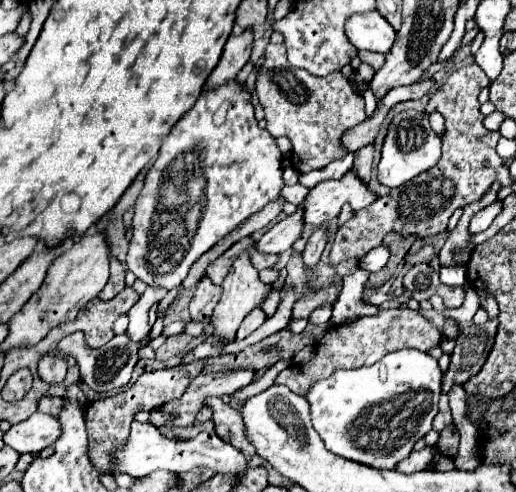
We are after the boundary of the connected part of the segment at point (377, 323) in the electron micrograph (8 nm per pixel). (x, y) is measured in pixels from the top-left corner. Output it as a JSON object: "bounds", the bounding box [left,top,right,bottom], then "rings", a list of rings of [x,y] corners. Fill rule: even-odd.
{"bounds":[276,309,440,395],"rings":[[[382,309],[374,317],[360,317],[342,325],[332,325],[330,331],[316,343],[316,355],[306,365],[290,365],[278,373],[276,385],[286,385],[290,391],[306,395],[308,389],[322,379],[328,379],[338,369],[358,369],[364,365],[374,365],[386,353],[400,351],[404,347],[414,347],[420,351],[430,351],[440,343],[440,329],[426,321],[418,311],[412,309]]]}

